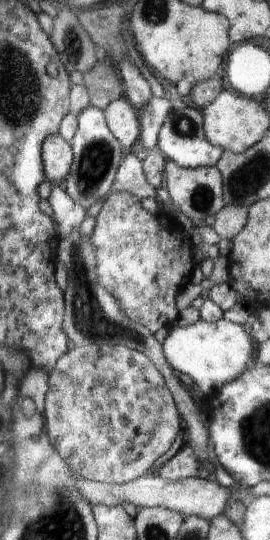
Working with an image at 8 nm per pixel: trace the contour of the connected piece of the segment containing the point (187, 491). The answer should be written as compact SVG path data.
M150 472L137 478L136 480L119 484L105 483L101 481L93 481L92 479L78 478L78 486L83 497L93 506L97 503L114 506L130 502L139 508L144 507L164 507L168 510L180 513L181 515L196 515L205 519L213 519L215 516L221 515L226 508L226 501L229 497L234 497L242 503L236 487L225 488L219 483L204 480L198 477L190 477L189 479L179 481L168 481L159 476L153 476Z

